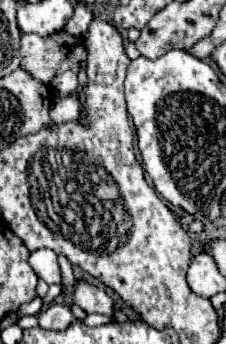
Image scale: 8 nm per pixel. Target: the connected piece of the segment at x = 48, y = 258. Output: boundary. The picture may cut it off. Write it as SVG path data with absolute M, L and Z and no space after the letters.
M40 248L40 250L32 252L30 254L30 266L46 284L60 284L62 282L60 266L58 266L56 254L52 250Z

